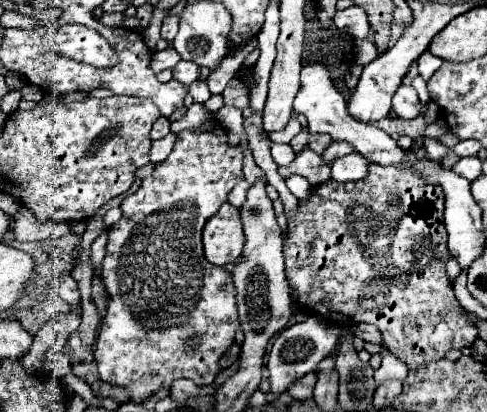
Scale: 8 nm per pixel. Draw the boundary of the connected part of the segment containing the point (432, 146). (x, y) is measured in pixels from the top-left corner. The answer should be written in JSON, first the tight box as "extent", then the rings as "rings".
{"extent":[423,137,448,162],"rings":[[[424,137],[423,141],[428,156],[430,156],[429,159],[442,162],[448,151],[448,148],[444,146],[438,138]]]}

